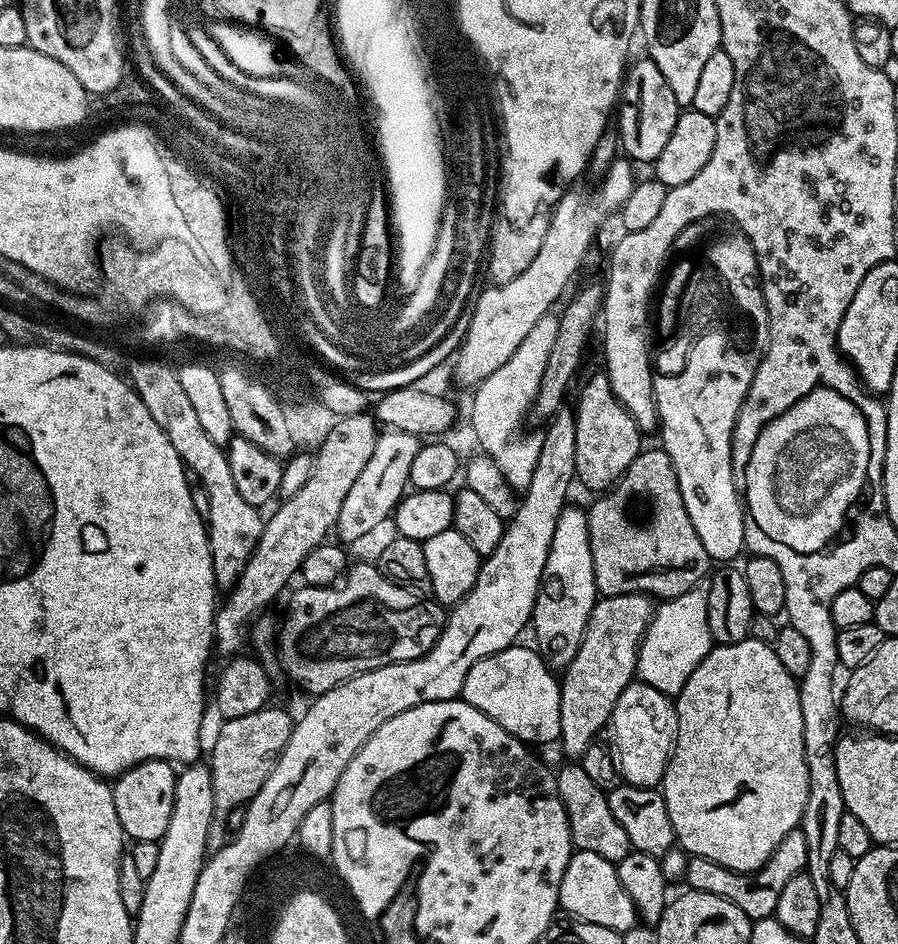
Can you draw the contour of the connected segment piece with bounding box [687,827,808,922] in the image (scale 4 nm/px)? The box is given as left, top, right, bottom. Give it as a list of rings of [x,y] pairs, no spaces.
[[[800,827],[790,830],[790,834],[786,834],[786,838],[778,842],[774,854],[770,854],[767,862],[751,874],[735,872],[718,862],[710,862],[710,858],[701,856],[692,856],[689,861],[687,887],[691,891],[718,894],[718,898],[734,902],[734,906],[738,906],[738,910],[742,910],[742,914],[746,914],[753,922],[767,920],[775,917],[778,898],[782,895],[782,889],[789,884],[790,878],[807,869],[806,834],[802,834]]]

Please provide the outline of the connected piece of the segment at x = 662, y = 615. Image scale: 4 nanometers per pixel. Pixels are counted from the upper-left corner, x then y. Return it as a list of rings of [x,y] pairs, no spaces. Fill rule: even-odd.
[[[701,582],[695,584],[690,590],[686,590],[686,594],[678,594],[672,600],[663,601],[653,611],[652,618],[648,622],[648,629],[644,632],[644,641],[640,644],[636,676],[663,695],[674,698],[680,693],[682,686],[686,686],[686,678],[694,674],[702,658],[706,658],[706,654],[711,652],[713,647],[714,641],[708,625],[708,585]]]

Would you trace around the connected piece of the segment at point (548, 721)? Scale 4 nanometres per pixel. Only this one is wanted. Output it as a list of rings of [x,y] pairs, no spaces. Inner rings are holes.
[[[520,647],[503,648],[498,650],[498,654],[490,654],[474,662],[466,674],[460,696],[467,704],[474,706],[474,710],[482,710],[486,718],[498,722],[502,730],[525,744],[555,745],[562,730],[560,680],[535,647]]]

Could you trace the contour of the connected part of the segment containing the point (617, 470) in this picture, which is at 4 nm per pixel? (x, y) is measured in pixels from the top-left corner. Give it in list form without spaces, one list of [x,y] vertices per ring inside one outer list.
[[[597,370],[588,381],[580,388],[580,397],[576,400],[574,407],[576,425],[574,426],[574,462],[576,463],[576,480],[584,488],[589,488],[592,494],[599,494],[608,491],[621,474],[634,462],[634,458],[642,451],[642,433],[639,426],[630,418],[630,414],[618,402],[618,398],[612,393],[612,387],[607,375],[603,371]]]

